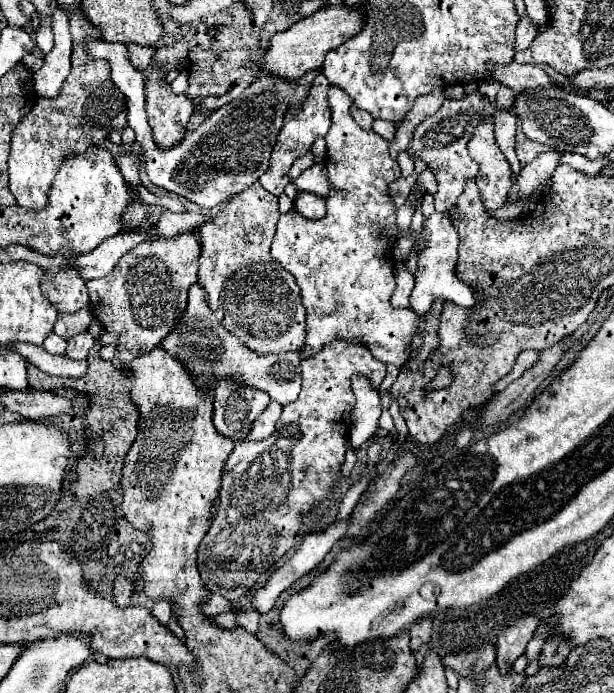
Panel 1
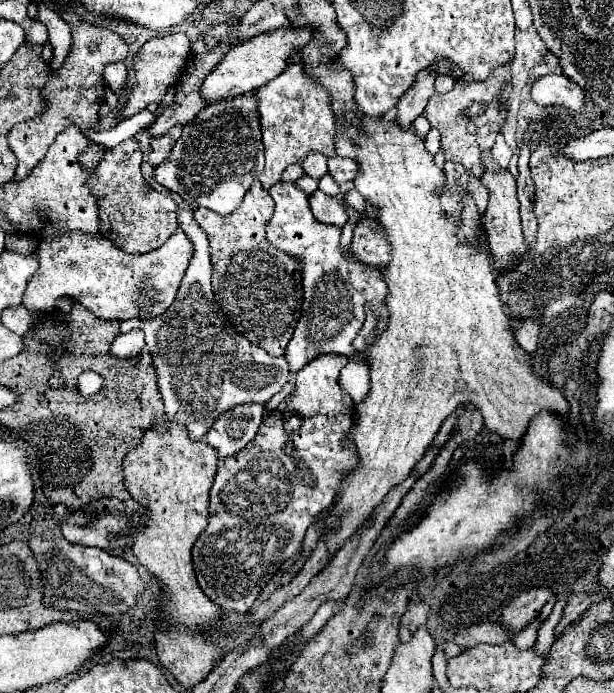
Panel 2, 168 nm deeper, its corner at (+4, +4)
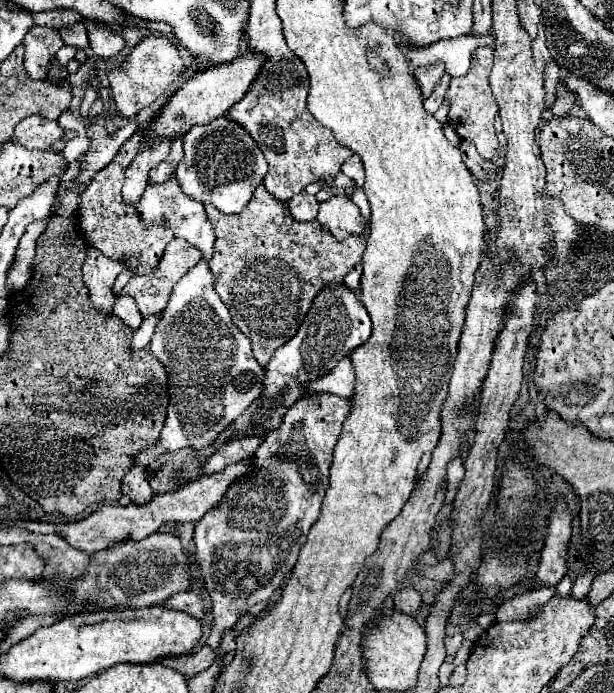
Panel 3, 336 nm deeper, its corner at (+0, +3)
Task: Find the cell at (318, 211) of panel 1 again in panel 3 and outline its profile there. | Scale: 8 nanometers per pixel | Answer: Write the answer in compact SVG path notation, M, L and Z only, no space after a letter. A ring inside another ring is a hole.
M334 196L320 204L318 222L326 226L336 240L346 240L354 234L366 234L368 222L360 214L360 208L348 196Z

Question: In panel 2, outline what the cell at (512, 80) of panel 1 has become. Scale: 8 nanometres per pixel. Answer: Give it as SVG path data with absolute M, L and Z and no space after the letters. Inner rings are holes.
M544 75L532 83L530 97L538 105L564 105L572 113L584 111L586 97L582 89L566 75Z

